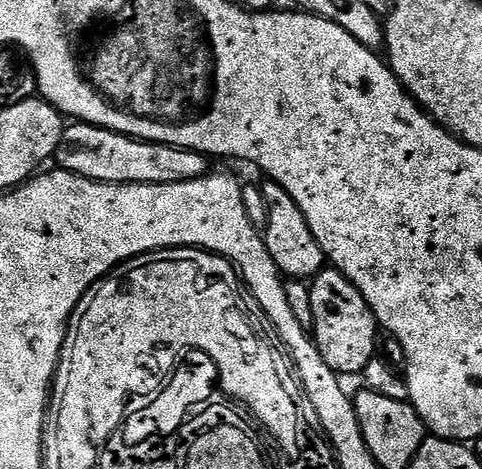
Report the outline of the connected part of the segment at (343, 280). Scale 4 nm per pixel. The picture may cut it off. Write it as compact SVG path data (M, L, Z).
M323 269L313 276L309 292L313 318L311 338L317 344L323 361L330 371L337 372L338 376L360 376L367 364L378 354L379 324L367 301L363 301L359 289L351 285L349 278L336 269Z

